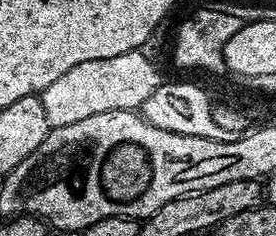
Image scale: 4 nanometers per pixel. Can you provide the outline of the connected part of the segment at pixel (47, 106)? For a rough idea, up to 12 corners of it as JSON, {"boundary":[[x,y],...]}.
{"boundary":[[145,51],[80,62],[40,94],[51,128],[138,110],[160,83]]}

